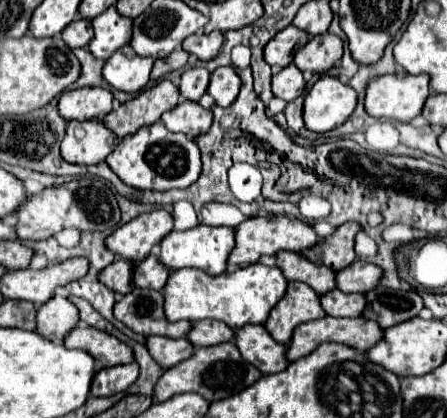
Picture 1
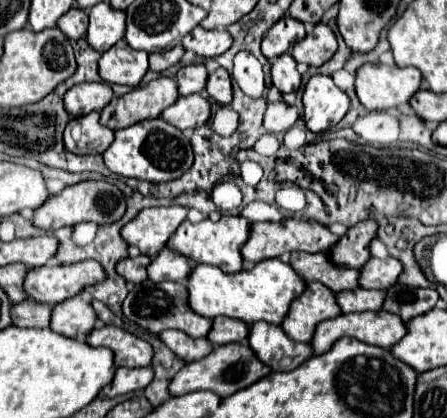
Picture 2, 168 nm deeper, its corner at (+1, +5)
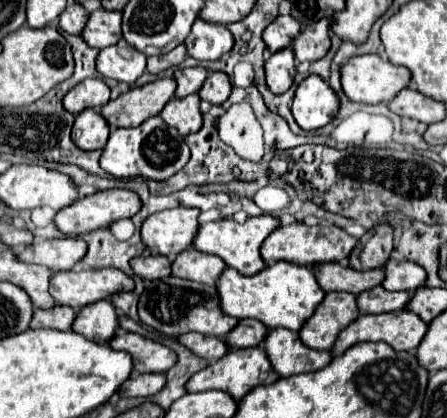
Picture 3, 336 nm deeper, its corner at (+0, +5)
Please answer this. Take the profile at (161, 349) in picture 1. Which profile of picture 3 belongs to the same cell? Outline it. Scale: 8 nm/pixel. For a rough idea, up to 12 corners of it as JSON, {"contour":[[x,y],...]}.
{"contour":[[198,332],[178,340],[204,360],[220,360],[230,348],[216,336]]}

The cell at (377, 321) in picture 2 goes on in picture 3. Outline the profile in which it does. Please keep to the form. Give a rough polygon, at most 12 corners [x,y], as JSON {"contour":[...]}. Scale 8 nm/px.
{"contour":[[410,310],[364,314],[340,332],[332,354],[358,342],[412,352],[428,324]]}

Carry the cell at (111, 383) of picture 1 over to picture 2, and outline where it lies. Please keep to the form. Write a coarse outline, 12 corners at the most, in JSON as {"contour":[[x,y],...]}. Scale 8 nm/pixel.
{"contour":[[117,368],[101,394],[113,398],[141,390],[151,368]]}

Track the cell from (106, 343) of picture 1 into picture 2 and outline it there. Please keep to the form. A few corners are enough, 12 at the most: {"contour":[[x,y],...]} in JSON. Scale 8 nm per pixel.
{"contour":[[117,326],[95,328],[89,346],[113,350],[115,366],[149,366],[153,348]]}

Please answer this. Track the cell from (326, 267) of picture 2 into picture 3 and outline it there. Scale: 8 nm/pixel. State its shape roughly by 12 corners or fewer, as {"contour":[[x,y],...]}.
{"contour":[[344,262],[314,264],[326,292],[358,296],[380,286],[384,270],[358,272]]}

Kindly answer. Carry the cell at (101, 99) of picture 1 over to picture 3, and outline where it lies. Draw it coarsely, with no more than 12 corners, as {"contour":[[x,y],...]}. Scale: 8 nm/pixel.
{"contour":[[102,78],[76,84],[62,100],[70,114],[100,110],[110,100]]}

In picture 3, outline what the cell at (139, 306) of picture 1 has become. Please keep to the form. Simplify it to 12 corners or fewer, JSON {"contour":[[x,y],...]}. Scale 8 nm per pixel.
{"contour":[[146,282],[138,314],[166,336],[224,338],[238,324],[216,286]]}

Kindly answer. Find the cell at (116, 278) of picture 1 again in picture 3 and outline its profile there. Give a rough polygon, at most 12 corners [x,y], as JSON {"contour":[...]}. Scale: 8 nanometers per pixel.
{"contour":[[136,256],[132,270],[144,280],[170,276],[168,256]]}

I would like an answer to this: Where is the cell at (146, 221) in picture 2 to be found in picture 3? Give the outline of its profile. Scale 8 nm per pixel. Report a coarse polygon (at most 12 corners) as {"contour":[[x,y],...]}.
{"contour":[[198,208],[148,216],[142,240],[174,258],[192,248]]}

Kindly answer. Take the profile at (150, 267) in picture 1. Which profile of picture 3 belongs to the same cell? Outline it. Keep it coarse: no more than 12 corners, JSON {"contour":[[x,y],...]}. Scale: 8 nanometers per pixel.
{"contour":[[184,250],[172,262],[172,276],[218,284],[224,260]]}

